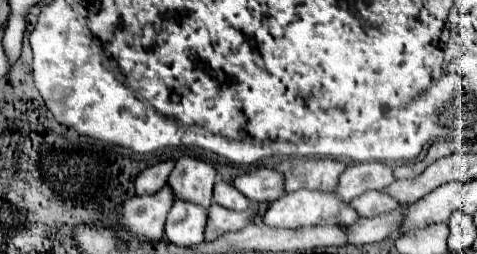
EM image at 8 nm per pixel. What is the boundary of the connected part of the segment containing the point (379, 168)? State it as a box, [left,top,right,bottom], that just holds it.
[337,162,395,202]

